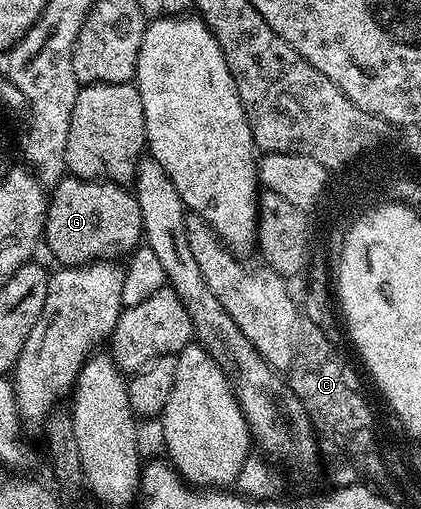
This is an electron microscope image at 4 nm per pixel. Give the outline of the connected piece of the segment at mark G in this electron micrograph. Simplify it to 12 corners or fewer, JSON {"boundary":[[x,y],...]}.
{"boundary":[[72,175],[47,197],[58,266],[121,259],[142,241],[126,186]]}

